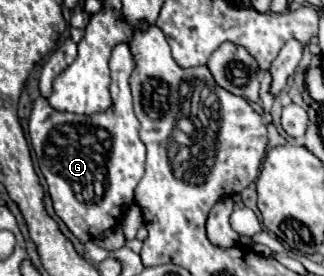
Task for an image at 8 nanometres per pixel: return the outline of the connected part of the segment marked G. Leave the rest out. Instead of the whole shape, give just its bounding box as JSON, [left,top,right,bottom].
[28,41,146,243]

